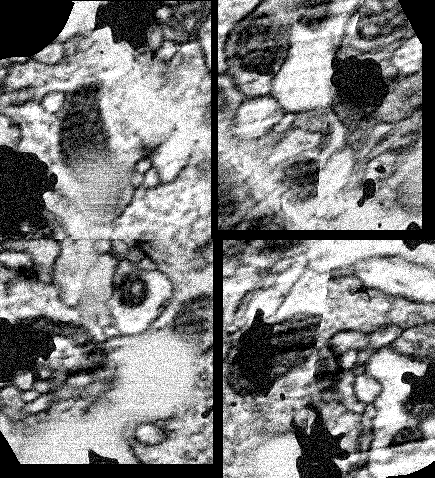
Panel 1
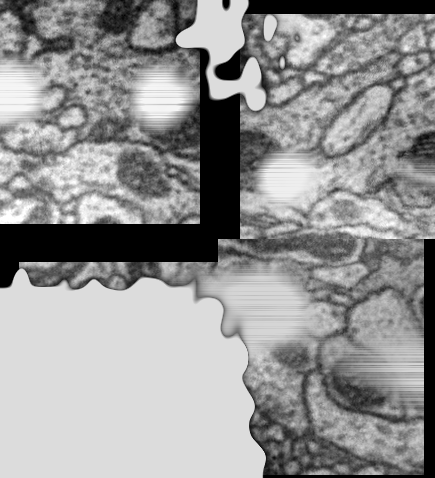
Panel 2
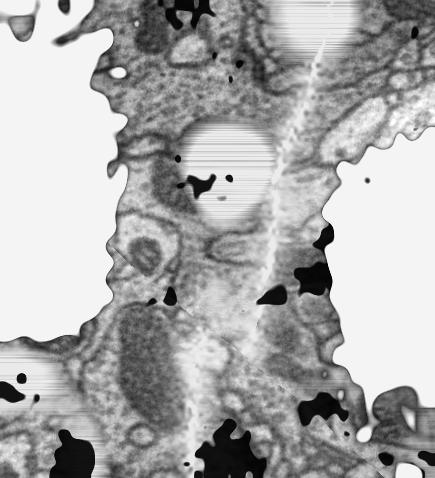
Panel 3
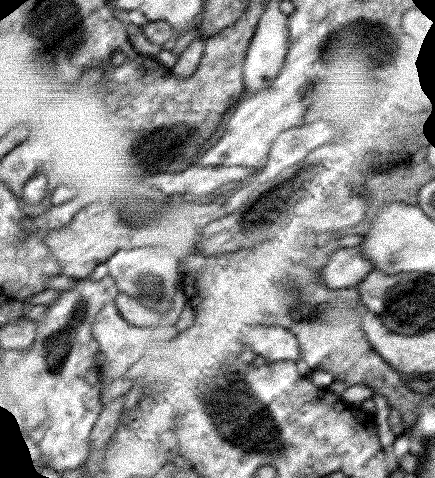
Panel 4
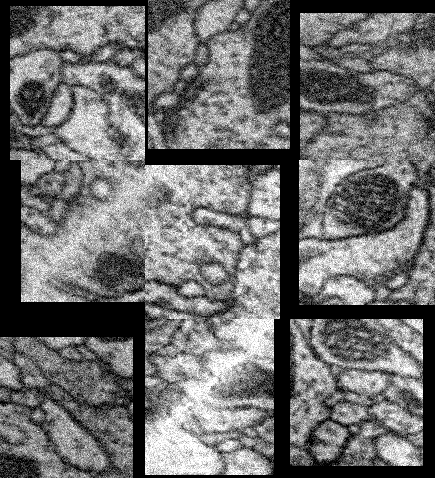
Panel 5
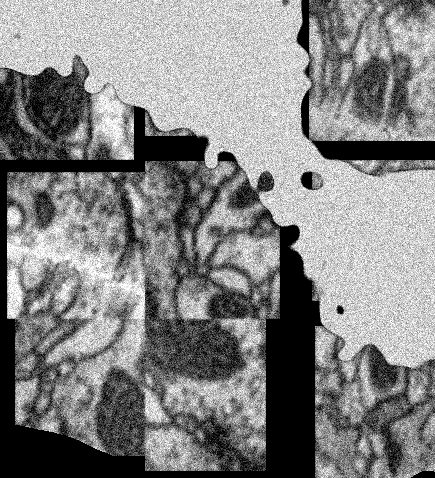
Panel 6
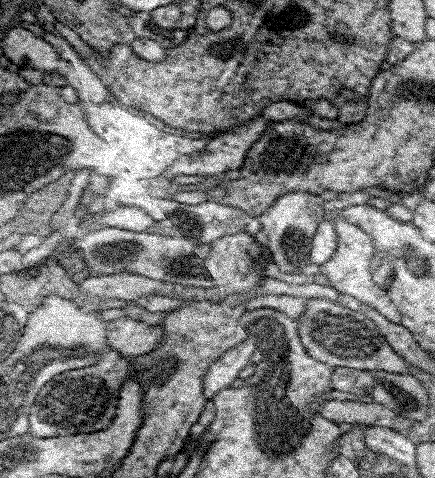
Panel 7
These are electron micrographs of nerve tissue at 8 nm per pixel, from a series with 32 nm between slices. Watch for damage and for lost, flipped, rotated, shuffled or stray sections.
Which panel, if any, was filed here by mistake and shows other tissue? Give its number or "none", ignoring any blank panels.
none

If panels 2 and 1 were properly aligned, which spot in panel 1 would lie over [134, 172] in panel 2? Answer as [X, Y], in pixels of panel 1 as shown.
[186, 330]

